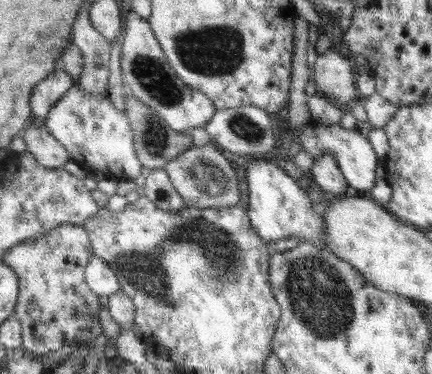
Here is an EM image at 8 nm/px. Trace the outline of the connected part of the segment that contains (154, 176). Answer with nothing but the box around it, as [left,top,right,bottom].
[143,169,186,212]

